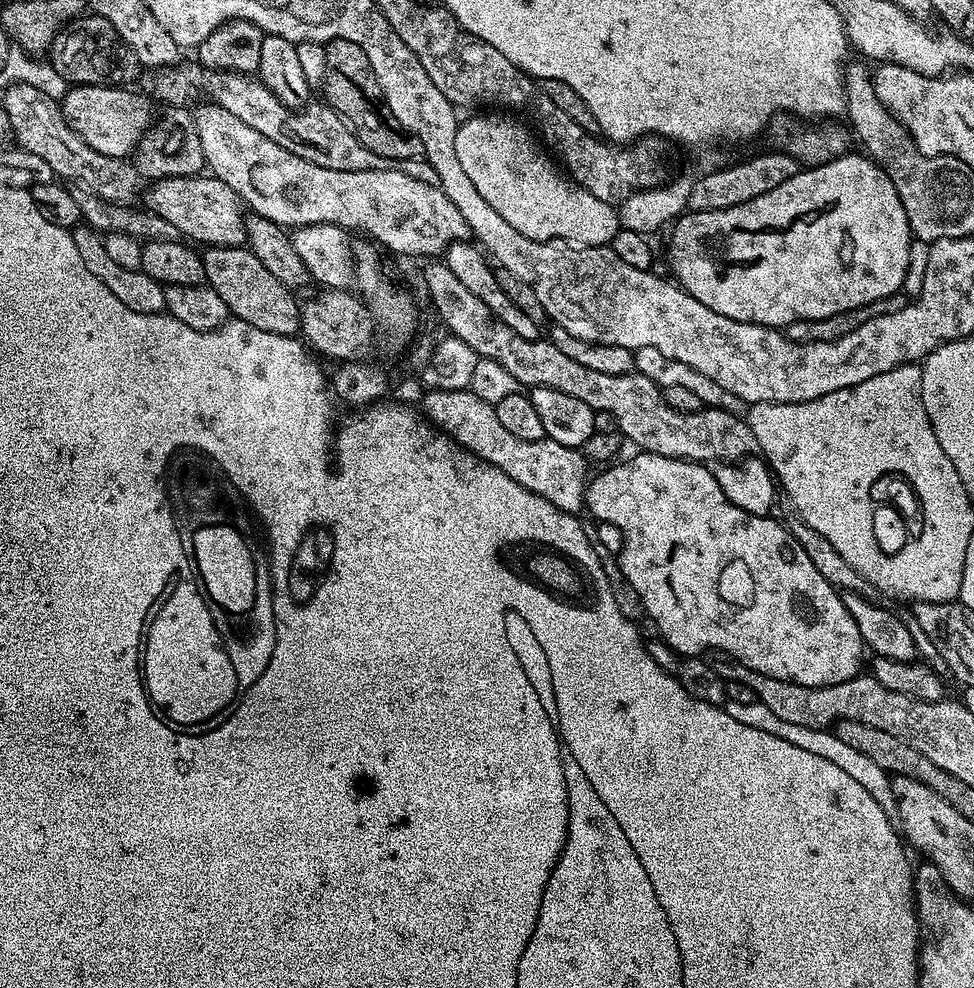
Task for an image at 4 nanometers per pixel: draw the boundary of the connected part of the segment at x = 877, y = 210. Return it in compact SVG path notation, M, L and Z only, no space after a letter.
M845 154L825 164L801 167L800 172L794 174L794 178L786 178L782 186L774 186L774 190L766 190L766 194L758 194L758 198L742 202L742 206L730 206L726 210L709 212L685 211L670 228L672 241L668 244L668 260L672 263L671 275L675 283L679 284L689 296L698 298L702 306L710 306L714 314L726 314L726 318L734 318L738 322L761 324L777 330L787 329L788 324L795 320L830 318L834 314L849 312L858 306L878 302L901 291L906 270L910 266L910 246L914 239L912 227L906 218L906 210L902 206L902 198L898 198L894 182L890 182L888 175L876 165L875 160L864 154L852 155Z

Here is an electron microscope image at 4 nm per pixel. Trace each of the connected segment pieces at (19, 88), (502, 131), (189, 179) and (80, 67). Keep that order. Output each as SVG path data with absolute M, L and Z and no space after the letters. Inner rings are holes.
M12 82L4 92L2 107L6 118L10 118L12 136L19 147L50 162L53 173L57 177L65 176L60 177L65 181L74 180L77 185L82 186L84 181L92 180L92 148L66 123L61 105L57 101L34 86Z
M504 114L469 116L472 117L456 129L454 150L458 150L458 162L462 162L462 170L466 170L466 178L474 182L478 194L518 234L535 240L567 240L577 246L604 246L614 238L620 228L617 209L594 198L565 175L519 119Z
M211 174L183 176L182 178L167 176L153 181L150 186L146 196L147 201L145 201L147 207L178 229L181 237L197 245L214 248L218 246L239 248L245 243L245 205L238 193L230 190L230 186L226 186L226 182L222 182L217 176Z
M95 14L77 16L57 32L50 49L50 65L69 85L103 84L128 86L142 71L142 65L132 47L110 26L106 18Z

